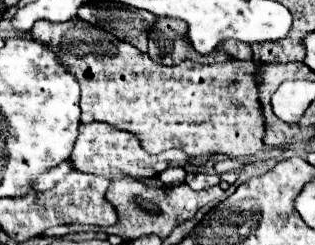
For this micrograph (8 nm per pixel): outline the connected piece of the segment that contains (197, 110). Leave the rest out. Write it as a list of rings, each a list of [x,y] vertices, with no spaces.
[[[71,16],[61,24],[37,20],[31,34],[35,40],[51,46],[57,58],[79,80],[81,110],[89,112],[97,122],[135,134],[141,140],[141,148],[149,154],[177,148],[193,158],[203,154],[235,158],[257,154],[265,146],[265,124],[257,84],[253,82],[253,74],[257,72],[255,62],[199,64],[185,60],[177,66],[163,66],[129,42],[111,36],[79,16]]]

